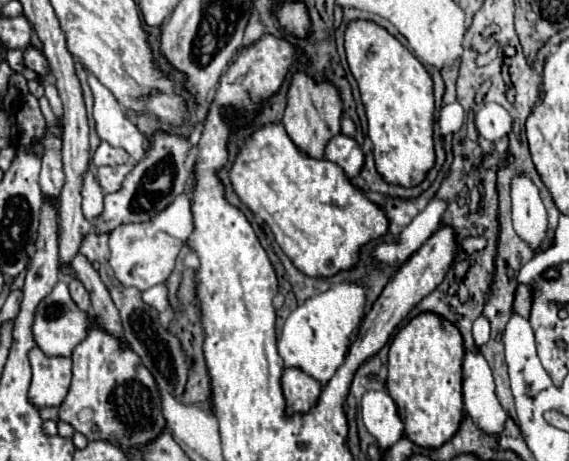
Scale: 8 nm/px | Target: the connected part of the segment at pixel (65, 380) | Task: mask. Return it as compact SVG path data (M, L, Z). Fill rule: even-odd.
M34 347L34 351L30 351L30 364L30 401L39 409L62 403L66 391L70 389L72 359L48 357L40 351L40 347Z

